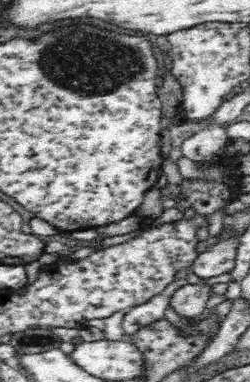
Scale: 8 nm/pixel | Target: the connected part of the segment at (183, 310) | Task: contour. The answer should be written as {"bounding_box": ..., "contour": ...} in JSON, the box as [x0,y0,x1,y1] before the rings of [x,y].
{"bounding_box":[169,281,212,322],"contour":[[[203,281],[196,284],[188,283],[174,291],[169,307],[181,318],[185,317],[192,322],[204,317],[204,313],[208,311],[206,303],[211,295],[212,287]]]}

